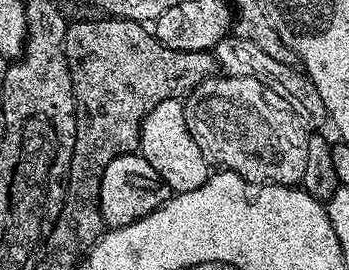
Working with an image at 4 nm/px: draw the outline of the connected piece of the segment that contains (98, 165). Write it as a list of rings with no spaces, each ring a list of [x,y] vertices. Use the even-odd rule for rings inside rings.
[[[93,17],[97,18],[85,18],[82,22],[70,21],[65,28],[65,59],[79,109],[77,139],[69,165],[65,202],[57,218],[61,222],[61,234],[65,234],[65,238],[73,238],[73,246],[77,246],[77,250],[81,250],[81,242],[85,242],[88,251],[107,230],[99,208],[99,188],[107,164],[111,164],[115,156],[134,153],[140,147],[141,122],[149,115],[151,108],[155,108],[155,104],[168,98],[180,99],[215,74],[215,58],[210,51],[183,52],[167,48],[142,23],[133,22],[130,18]]]

